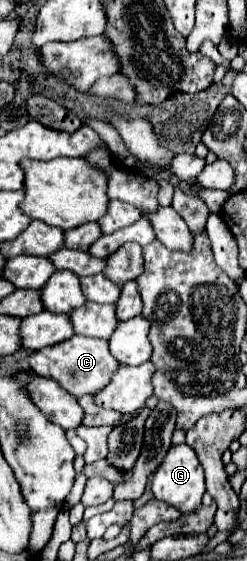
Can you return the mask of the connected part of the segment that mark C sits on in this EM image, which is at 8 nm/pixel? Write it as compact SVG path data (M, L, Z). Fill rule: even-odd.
M73 335L67 341L61 341L57 345L49 345L49 347L43 347L43 349L31 353L29 363L37 375L57 381L73 397L99 393L101 389L105 389L111 383L111 377L119 369L119 361L111 355L109 343L105 339L83 337L83 335Z

